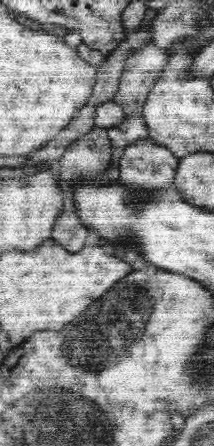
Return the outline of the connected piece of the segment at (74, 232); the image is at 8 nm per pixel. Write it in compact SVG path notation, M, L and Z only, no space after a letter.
M65 204L52 230L51 237L54 242L69 252L77 252L89 242L89 236L88 228L82 225L71 204Z

